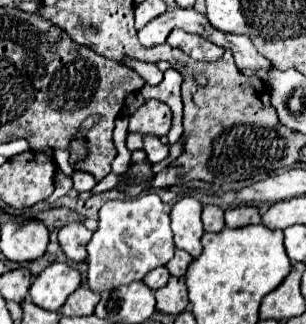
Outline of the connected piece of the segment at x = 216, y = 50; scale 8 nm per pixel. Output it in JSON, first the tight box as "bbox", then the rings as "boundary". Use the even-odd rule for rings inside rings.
{"bbox":[167,28,225,62],"boundary":[[[179,28],[169,34],[167,44],[183,50],[185,54],[189,54],[195,60],[207,60],[207,62],[211,62],[215,58],[221,58],[223,52],[225,52],[221,46],[215,46],[207,38],[203,38],[199,34],[189,34],[189,32],[179,30]]]}

